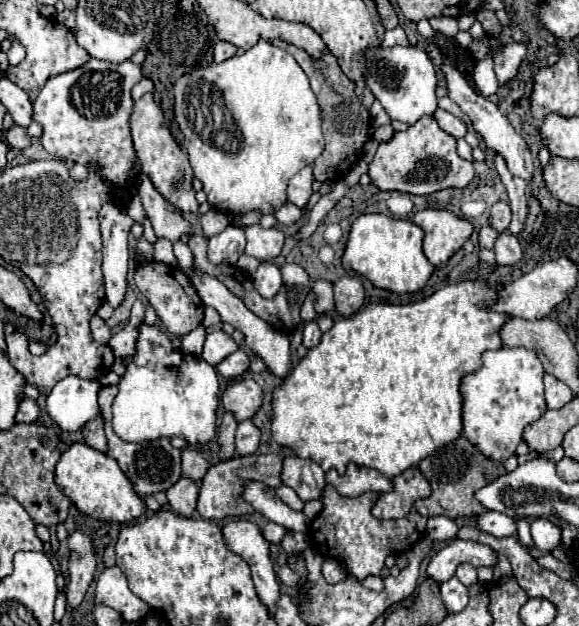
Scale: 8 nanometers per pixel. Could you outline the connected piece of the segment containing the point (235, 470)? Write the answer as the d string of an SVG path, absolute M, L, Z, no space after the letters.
M251 454L251 456L239 456L239 458L229 458L225 462L219 462L215 466L209 466L205 478L201 480L199 488L199 500L197 500L197 512L205 520L221 520L225 516L245 516L251 514L253 508L241 498L243 484L251 480L261 480L271 488L281 486L281 464L283 456L279 454Z

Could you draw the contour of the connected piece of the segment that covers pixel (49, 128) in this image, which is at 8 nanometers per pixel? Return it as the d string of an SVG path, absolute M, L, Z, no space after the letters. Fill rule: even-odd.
M91 58L87 64L49 78L37 100L33 102L33 122L43 128L43 148L65 162L81 162L85 166L99 164L101 180L109 182L115 190L111 198L115 204L127 204L135 192L133 166L139 164L131 132L129 116L133 110L131 88L143 78L141 68L131 60L121 64Z

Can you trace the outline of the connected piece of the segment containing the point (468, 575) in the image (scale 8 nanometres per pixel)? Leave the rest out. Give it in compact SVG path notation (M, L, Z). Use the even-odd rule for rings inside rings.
M459 564L455 570L455 576L465 584L471 586L477 582L477 570L473 568L473 564Z

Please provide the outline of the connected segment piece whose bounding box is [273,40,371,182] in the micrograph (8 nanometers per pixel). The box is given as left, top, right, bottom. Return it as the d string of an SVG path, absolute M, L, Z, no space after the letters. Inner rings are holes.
M273 40L279 48L285 48L297 64L303 68L303 72L311 80L311 88L317 94L321 112L323 112L323 136L325 136L325 150L323 154L315 160L313 164L313 174L319 182L337 182L343 180L349 168L363 156L363 144L369 140L369 110L361 104L361 100L353 92L353 82L341 72L337 58L325 48L321 58L311 58L305 50L283 42L283 40Z

